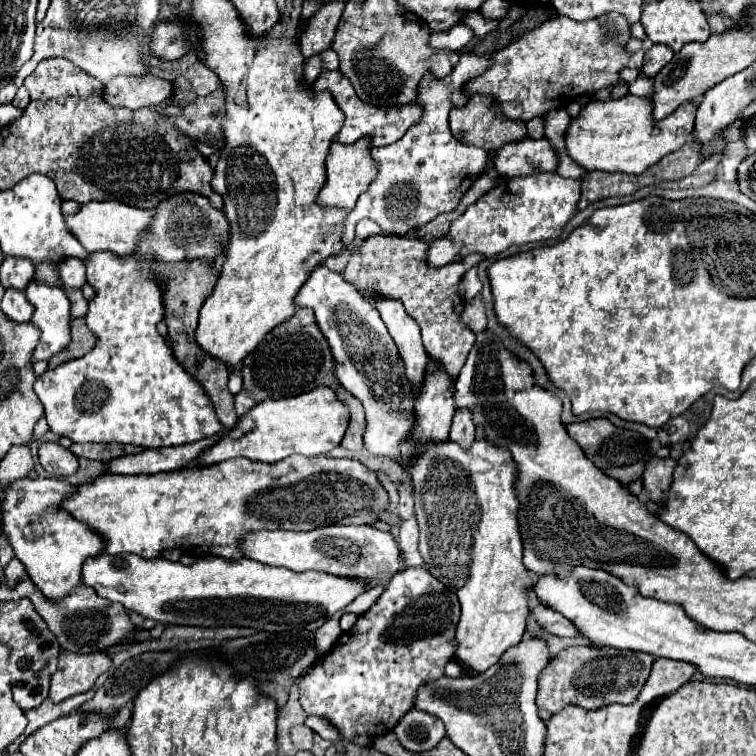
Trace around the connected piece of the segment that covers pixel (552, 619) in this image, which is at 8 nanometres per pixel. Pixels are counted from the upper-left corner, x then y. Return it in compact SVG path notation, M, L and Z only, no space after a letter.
M538 604L530 610L530 614L534 616L534 620L550 634L556 636L578 636L576 630L572 630L572 622L568 622L568 618L564 618L562 614L556 614L554 610L548 610L544 604Z

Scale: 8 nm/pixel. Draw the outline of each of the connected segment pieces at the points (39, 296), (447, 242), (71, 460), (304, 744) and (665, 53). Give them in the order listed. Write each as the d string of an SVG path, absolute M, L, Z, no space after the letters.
M30 280L24 290L28 302L36 308L32 324L40 330L40 340L32 360L50 360L58 354L70 338L70 300L58 286L48 286L38 280Z
M436 238L428 248L426 264L440 268L440 266L446 266L450 262L456 262L460 256L460 250L462 250L460 242L454 242L450 238Z
M56 442L40 444L38 458L40 458L42 468L50 476L70 476L78 470L78 458L70 450L62 448Z
M292 726L290 736L292 736L292 744L294 744L298 750L312 750L314 732L312 732L308 726Z
M654 44L644 56L644 66L640 68L640 74L652 78L660 68L664 68L672 60L672 56L674 56L674 52L668 50L668 46Z

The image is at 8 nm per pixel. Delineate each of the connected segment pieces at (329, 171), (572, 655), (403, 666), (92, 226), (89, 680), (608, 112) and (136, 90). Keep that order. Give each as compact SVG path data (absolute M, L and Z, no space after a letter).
M360 138L360 142L354 142L354 144L340 144L334 140L328 152L328 158L326 158L326 184L316 196L316 202L320 206L342 208L350 212L358 196L368 190L374 176L376 176L376 166L368 150L368 138Z
M572 646L550 658L548 666L538 676L536 704L548 714L560 712L564 706L574 704L580 708L596 710L608 704L632 704L640 694L654 656L634 650L596 650L596 646Z
M412 566L400 570L386 584L386 590L378 602L358 616L356 624L340 636L334 648L312 668L310 674L300 678L300 704L308 714L324 716L334 726L346 742L352 742L360 734L372 738L390 732L396 722L412 710L416 690L426 680L436 680L444 676L444 666L454 658L456 652L456 632L458 624L458 596L454 590L438 582L424 566Z
M108 200L108 202L86 202L80 206L76 214L64 216L64 222L70 234L74 234L88 252L110 250L118 256L124 256L136 248L140 232L152 222L152 218L154 218L154 210L140 210L134 206L126 206L122 202Z
M60 652L58 670L52 674L50 686L50 700L62 702L70 696L88 692L96 678L104 674L112 666L112 660L104 652L96 654L72 654Z
M626 94L618 100L594 100L586 104L576 118L566 128L566 152L584 170L604 170L604 172L624 172L642 174L656 158L664 158L672 150L678 150L688 140L694 130L696 104L680 106L664 122L648 122L648 98L638 98Z
M118 76L104 84L104 100L110 106L122 106L130 110L138 110L144 106L156 106L172 96L174 84L170 80L162 80L156 76Z

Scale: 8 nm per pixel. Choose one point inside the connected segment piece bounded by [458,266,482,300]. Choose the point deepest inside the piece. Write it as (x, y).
(471, 287)

